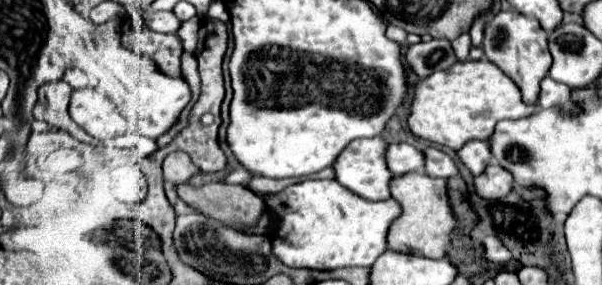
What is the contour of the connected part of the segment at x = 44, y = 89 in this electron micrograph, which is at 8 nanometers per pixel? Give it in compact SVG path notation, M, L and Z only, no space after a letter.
M51 81L47 85L39 87L37 103L33 109L33 117L39 121L47 121L53 127L69 131L75 139L99 147L101 141L95 141L91 135L87 135L75 121L69 117L69 97L73 93L73 87L65 81Z

